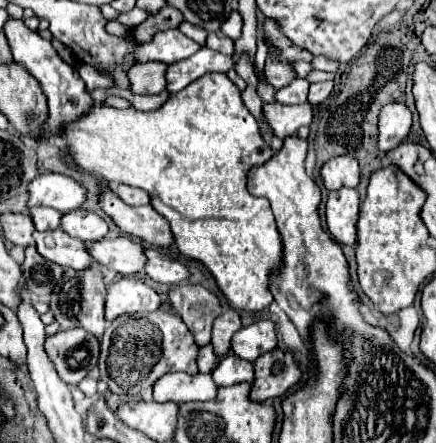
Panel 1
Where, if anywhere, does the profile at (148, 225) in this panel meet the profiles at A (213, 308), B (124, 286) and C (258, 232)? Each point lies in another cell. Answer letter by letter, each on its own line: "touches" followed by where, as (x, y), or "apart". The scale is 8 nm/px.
A: apart
B: apart
C: touches (165, 218)

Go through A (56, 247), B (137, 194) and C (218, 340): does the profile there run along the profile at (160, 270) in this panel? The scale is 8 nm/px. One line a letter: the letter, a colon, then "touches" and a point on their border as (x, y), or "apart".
A: apart
B: apart
C: apart

